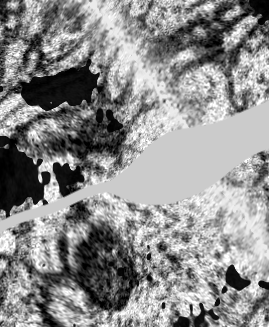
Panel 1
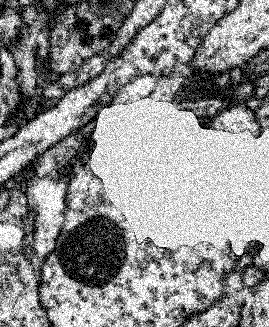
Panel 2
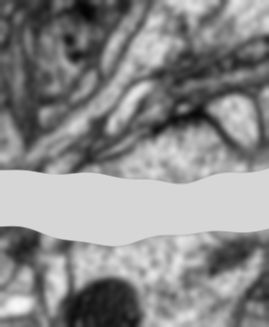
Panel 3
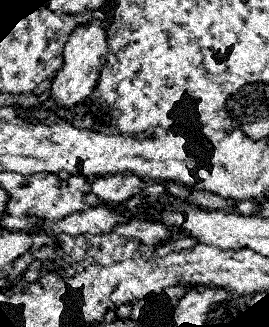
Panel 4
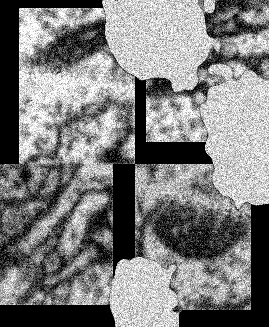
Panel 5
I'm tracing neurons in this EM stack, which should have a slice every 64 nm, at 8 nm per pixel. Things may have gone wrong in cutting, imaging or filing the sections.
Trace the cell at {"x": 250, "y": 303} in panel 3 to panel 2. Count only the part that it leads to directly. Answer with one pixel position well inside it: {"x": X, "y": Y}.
{"x": 252, "y": 275}

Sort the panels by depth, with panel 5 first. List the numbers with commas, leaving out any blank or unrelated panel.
5, 3, 2, 1, 4

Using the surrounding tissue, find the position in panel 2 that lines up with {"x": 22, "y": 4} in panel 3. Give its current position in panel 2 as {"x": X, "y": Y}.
{"x": 39, "y": 0}

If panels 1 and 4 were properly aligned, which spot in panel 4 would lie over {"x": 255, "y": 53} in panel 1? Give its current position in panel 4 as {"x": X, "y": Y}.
{"x": 22, "y": 71}

